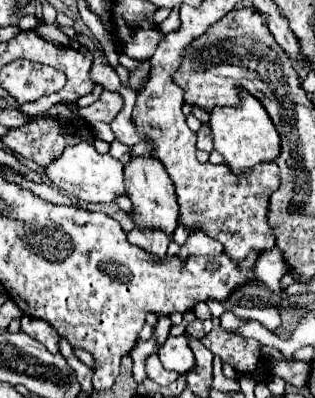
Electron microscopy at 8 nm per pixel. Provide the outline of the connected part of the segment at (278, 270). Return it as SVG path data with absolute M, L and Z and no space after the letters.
M272 247L270 251L262 253L262 265L256 267L256 275L262 277L264 285L276 293L276 295L282 295L282 289L280 289L280 279L288 273L288 265L284 261L284 253L278 249L278 247Z

